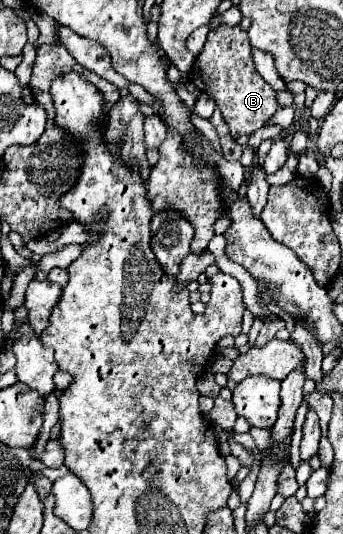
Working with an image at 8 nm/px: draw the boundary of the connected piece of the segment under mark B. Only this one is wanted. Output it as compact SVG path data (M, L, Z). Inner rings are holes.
M218 25L208 33L204 49L192 65L190 79L202 93L210 95L216 101L224 121L228 123L232 139L236 139L238 135L250 135L252 131L264 127L266 121L278 109L276 91L254 69L250 45L248 45L248 33L240 25L236 27Z

